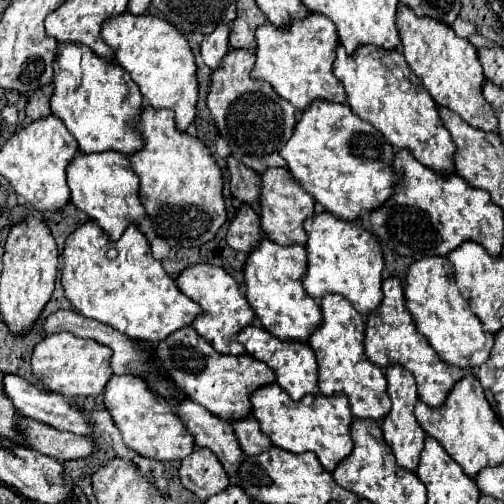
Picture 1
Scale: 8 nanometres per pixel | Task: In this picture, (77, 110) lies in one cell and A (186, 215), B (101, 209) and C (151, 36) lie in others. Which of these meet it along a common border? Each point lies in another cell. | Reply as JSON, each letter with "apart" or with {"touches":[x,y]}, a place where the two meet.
{"A":{"touches":[140,133]},"B":{"touches":[105,151]},"C":{"touches":[132,80]}}

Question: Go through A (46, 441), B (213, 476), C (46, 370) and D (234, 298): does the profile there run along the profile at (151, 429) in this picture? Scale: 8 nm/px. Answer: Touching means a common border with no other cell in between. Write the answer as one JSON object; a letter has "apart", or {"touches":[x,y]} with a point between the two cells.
{"A":"apart","B":{"touches":[188,454]},"C":{"touches":[107,383]},"D":"apart"}

